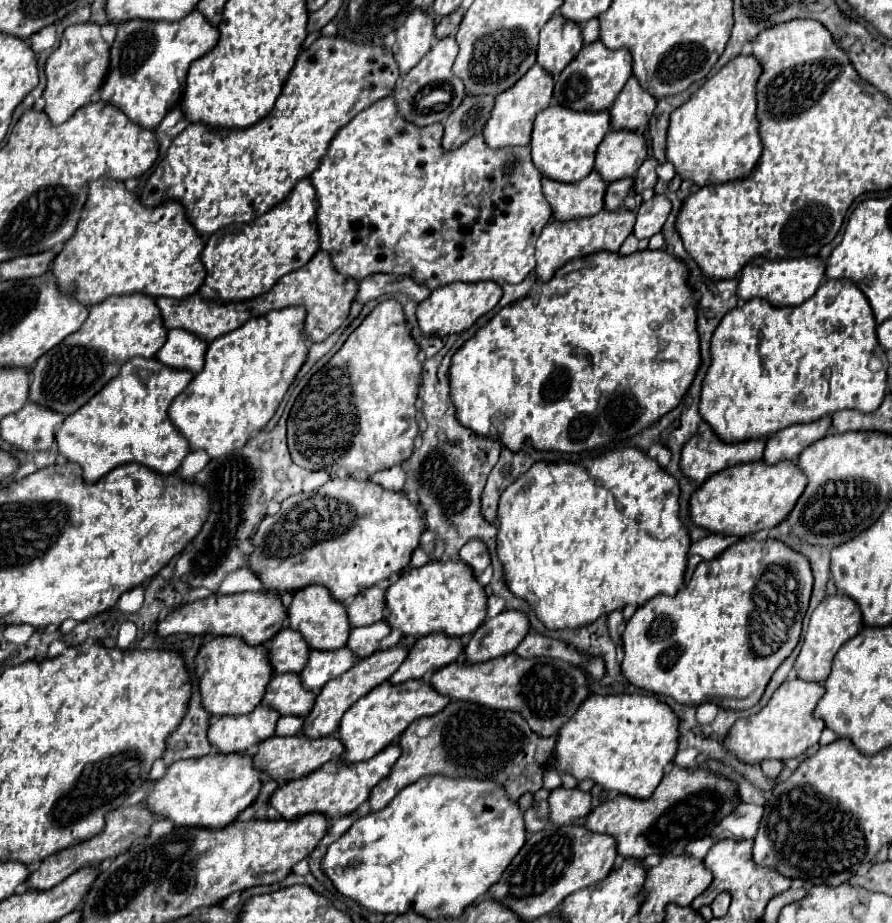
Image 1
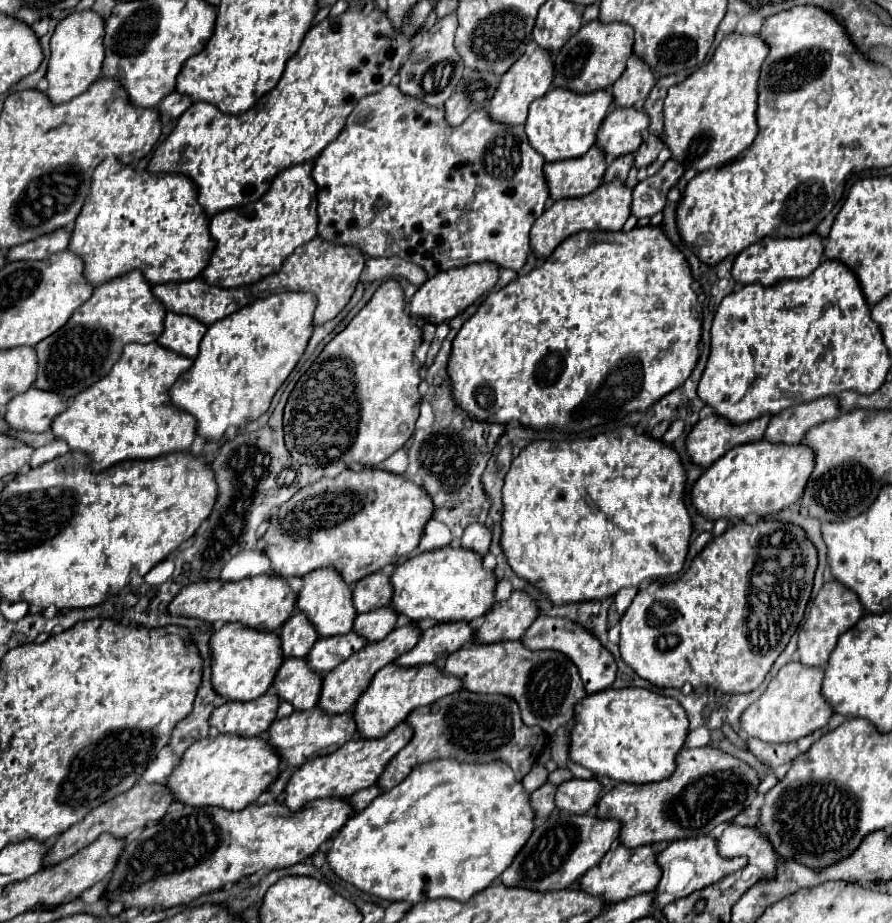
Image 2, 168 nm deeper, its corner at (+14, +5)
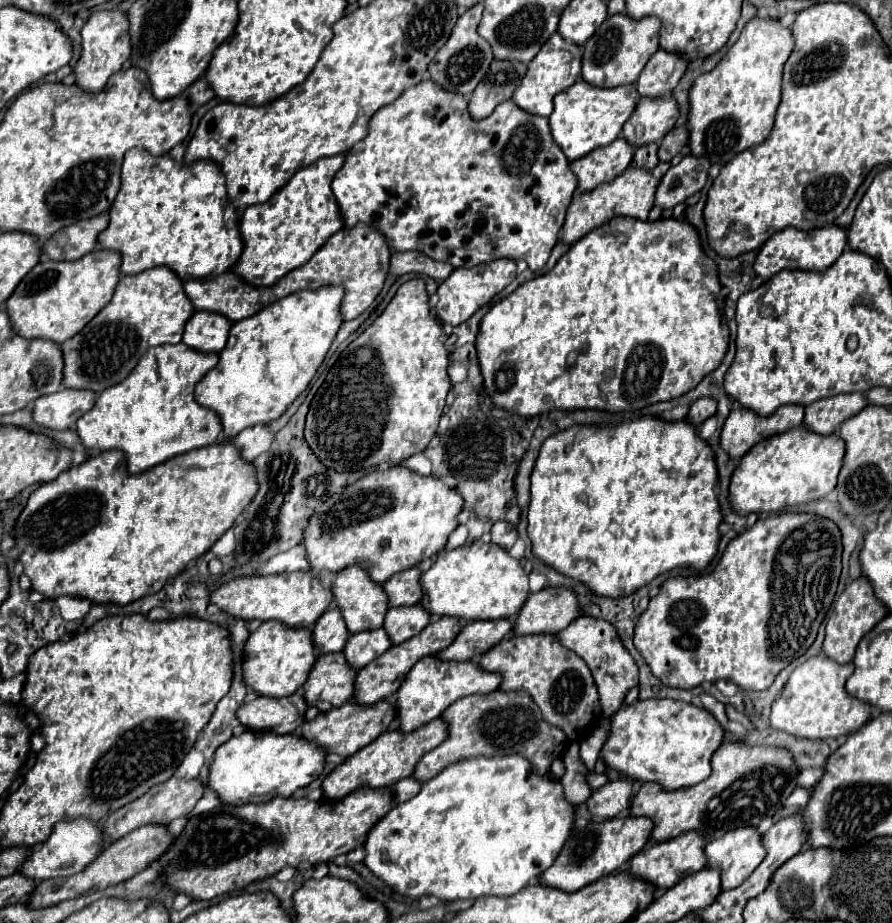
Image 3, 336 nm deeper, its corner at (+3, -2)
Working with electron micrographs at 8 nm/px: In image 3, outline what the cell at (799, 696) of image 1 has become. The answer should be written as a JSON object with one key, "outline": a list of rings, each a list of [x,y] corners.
{"outline":[[[822,656],[806,660],[790,674],[782,694],[774,700],[770,726],[774,730],[782,730],[796,738],[808,740],[826,740],[856,732],[868,720],[870,706],[846,694],[844,682],[852,674],[852,670],[854,670],[852,664],[840,666]]]}

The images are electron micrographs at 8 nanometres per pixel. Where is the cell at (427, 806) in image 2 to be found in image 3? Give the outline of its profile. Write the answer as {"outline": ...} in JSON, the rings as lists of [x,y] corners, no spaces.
{"outline":[[[512,754],[506,758],[468,758],[456,764],[450,764],[448,768],[444,768],[438,776],[434,776],[432,780],[424,782],[420,792],[408,800],[408,802],[400,802],[394,804],[392,810],[376,822],[376,826],[370,828],[370,832],[366,834],[366,842],[364,842],[364,864],[368,866],[368,870],[378,876],[386,886],[390,886],[394,892],[418,900],[422,896],[436,896],[442,902],[450,902],[450,900],[458,900],[458,898],[480,898],[480,896],[512,896],[516,894],[522,886],[536,882],[538,874],[552,866],[552,858],[556,858],[556,854],[560,852],[560,846],[564,846],[564,838],[568,838],[568,832],[572,828],[572,818],[574,818],[574,808],[564,800],[564,794],[560,790],[560,782],[546,778],[538,778],[538,774],[532,770],[532,766],[528,766],[528,760],[520,758],[520,754]]]}

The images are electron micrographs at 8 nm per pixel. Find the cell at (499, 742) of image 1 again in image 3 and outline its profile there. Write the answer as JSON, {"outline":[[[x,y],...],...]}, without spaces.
{"outline":[[[490,692],[484,696],[466,696],[462,700],[456,700],[452,706],[444,710],[440,716],[448,728],[448,738],[422,756],[422,760],[414,768],[414,778],[418,782],[428,782],[434,778],[440,770],[444,770],[448,764],[476,758],[476,756],[508,756],[508,754],[520,754],[532,764],[534,772],[544,776],[544,770],[548,774],[552,760],[560,758],[566,750],[566,736],[562,730],[548,726],[540,714],[540,708],[532,702],[532,696],[528,692]]]}

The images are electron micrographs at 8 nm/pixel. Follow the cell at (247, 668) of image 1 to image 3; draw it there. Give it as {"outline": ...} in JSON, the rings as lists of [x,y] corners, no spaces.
{"outline":[[[264,622],[258,630],[250,632],[244,644],[244,664],[242,678],[248,688],[252,688],[258,696],[268,698],[284,698],[296,692],[304,682],[316,660],[312,650],[312,632],[304,628],[288,628],[280,622]]]}

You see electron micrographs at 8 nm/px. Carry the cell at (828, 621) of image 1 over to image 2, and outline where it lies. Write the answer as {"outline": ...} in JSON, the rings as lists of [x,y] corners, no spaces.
{"outline":[[[839,581],[825,583],[819,591],[819,595],[809,603],[809,611],[805,617],[805,623],[799,633],[799,661],[809,667],[825,667],[831,651],[837,645],[837,639],[841,633],[851,629],[863,615],[863,605],[859,603],[859,597],[847,589]]]}

